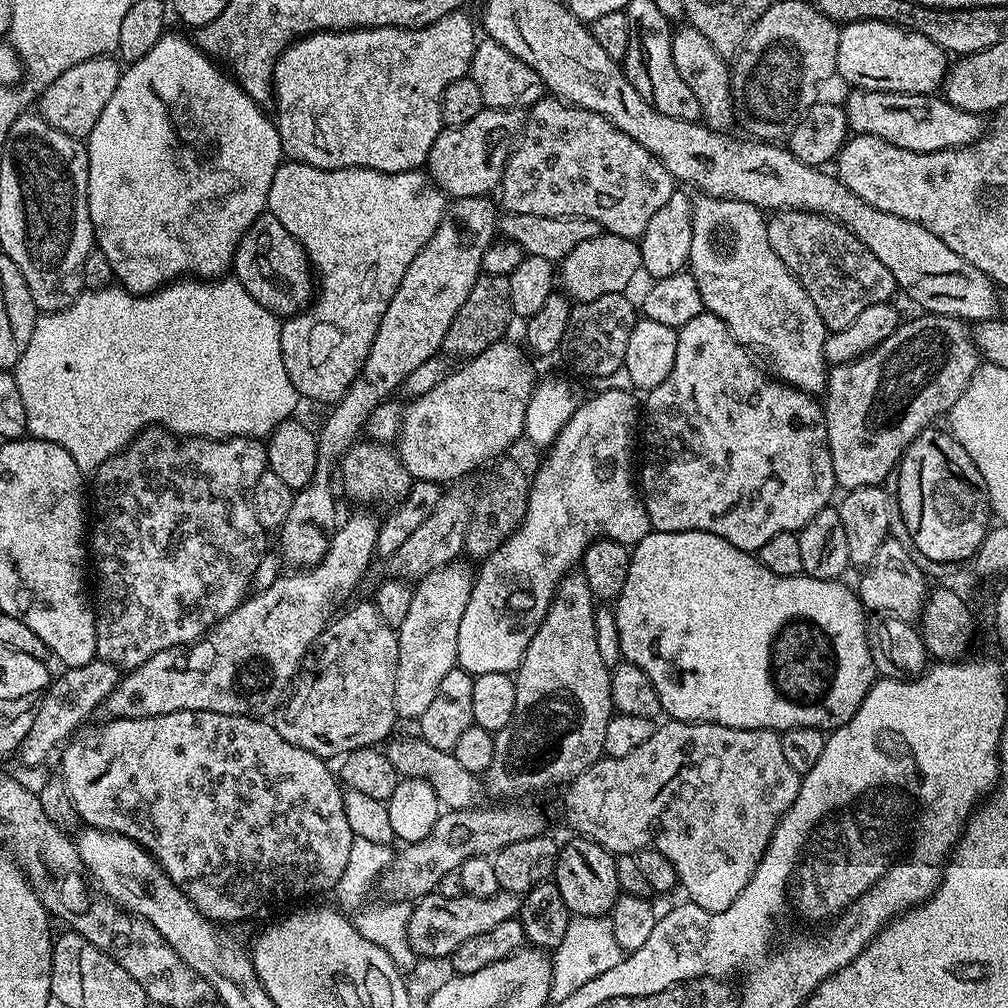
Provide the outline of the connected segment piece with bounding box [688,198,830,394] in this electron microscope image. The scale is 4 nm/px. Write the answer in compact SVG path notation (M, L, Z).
M700 198L692 209L694 238L690 242L688 264L698 282L702 302L707 311L721 316L732 332L733 338L749 349L761 352L768 364L777 372L783 383L809 394L823 393L826 388L826 361L824 343L830 331L824 324L818 306L789 268L774 254L768 241L768 220L761 209L741 200Z

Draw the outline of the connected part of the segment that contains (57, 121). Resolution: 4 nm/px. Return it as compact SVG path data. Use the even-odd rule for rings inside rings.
M112 54L90 57L78 62L58 78L54 78L44 92L39 94L39 115L43 116L47 124L52 124L67 136L87 138L94 130L94 122L102 118L106 102L110 102L114 90L118 90L121 71L121 61Z

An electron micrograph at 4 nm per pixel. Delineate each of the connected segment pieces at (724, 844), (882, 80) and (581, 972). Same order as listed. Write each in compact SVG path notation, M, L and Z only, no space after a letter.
M669 719L667 723L661 723L656 732L650 734L650 738L643 740L637 748L630 750L630 754L601 758L585 772L567 781L565 788L568 789L564 792L564 816L577 828L575 831L579 835L598 842L610 853L635 854L654 846L656 851L661 852L676 868L679 887L681 889L684 887L688 891L687 899L691 903L697 904L699 908L705 908L707 912L721 912L730 906L730 902L734 902L734 898L738 898L738 894L742 894L742 890L746 890L750 878L758 870L778 822L786 815L794 798L798 798L802 776L786 760L779 731L770 728L731 728L725 724L673 719Z
M853 20L840 28L838 38L838 58L836 72L848 80L869 80L869 85L875 86L885 94L892 92L912 92L911 94L932 94L943 85L944 77L950 67L949 53L917 32L910 32L898 24L890 24L886 20Z
M572 916L570 926L566 928L566 934L562 938L562 942L551 953L552 962L552 994L553 1001L565 1000L570 998L570 994L574 994L574 990L578 990L582 985L590 982L594 978L598 978L600 974L606 974L606 970L610 970L614 966L618 966L618 962L625 957L622 946L618 946L618 938L614 938L614 930L612 929L611 919L604 916Z

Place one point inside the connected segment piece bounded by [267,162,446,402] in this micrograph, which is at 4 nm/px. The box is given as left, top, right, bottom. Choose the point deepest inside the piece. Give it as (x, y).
(362, 229)

